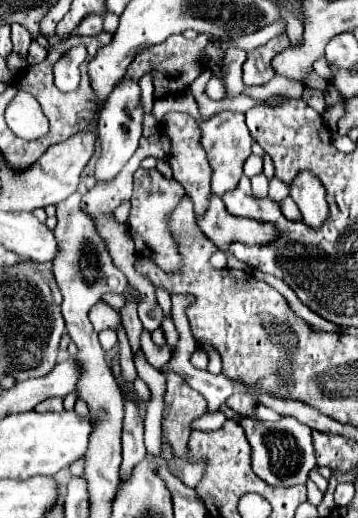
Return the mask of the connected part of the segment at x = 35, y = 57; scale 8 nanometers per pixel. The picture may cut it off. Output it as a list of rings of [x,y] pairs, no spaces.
[[[32,40],[31,47],[29,47],[29,55],[27,55],[29,65],[41,63],[45,57],[47,57],[47,49],[45,47],[39,47],[39,44],[35,43],[35,40]]]

